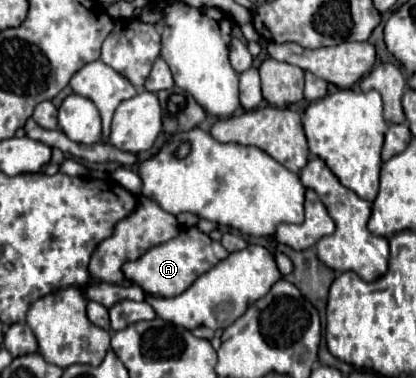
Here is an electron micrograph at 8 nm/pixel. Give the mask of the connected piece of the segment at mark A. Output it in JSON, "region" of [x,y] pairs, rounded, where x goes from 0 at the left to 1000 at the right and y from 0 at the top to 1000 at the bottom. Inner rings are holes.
{"region":[[[454,601],[454,606],[440,606],[430,627],[353,659],[334,685],[296,696],[291,712],[296,712],[300,738],[334,754],[353,780],[421,786],[440,775],[478,728],[502,717],[546,675],[550,675],[546,659],[536,659],[526,638],[512,638],[502,622],[493,622],[474,601]]]}

